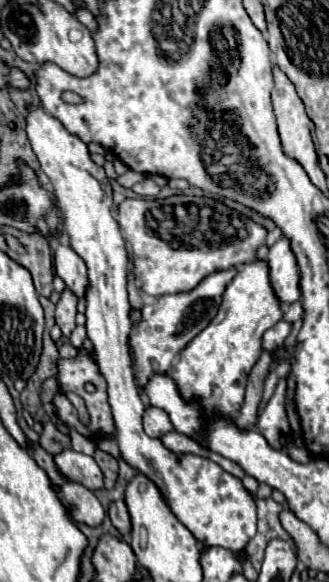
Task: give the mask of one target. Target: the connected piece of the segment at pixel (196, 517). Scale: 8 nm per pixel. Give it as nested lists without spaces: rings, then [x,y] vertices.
[[[30,107],[26,131],[42,171],[50,177],[56,189],[56,207],[62,213],[70,247],[82,257],[88,269],[88,293],[84,293],[86,331],[92,341],[100,373],[108,381],[108,403],[116,421],[116,441],[122,459],[130,467],[144,473],[160,489],[172,513],[202,545],[216,545],[234,553],[242,553],[248,541],[256,535],[256,503],[254,497],[244,489],[242,481],[206,457],[192,453],[172,453],[160,439],[150,439],[142,429],[144,403],[134,381],[128,347],[128,337],[132,331],[132,319],[128,317],[132,307],[126,293],[128,253],[120,227],[110,213],[112,189],[104,167],[90,159],[84,141],[68,133],[58,119],[40,107]]]

